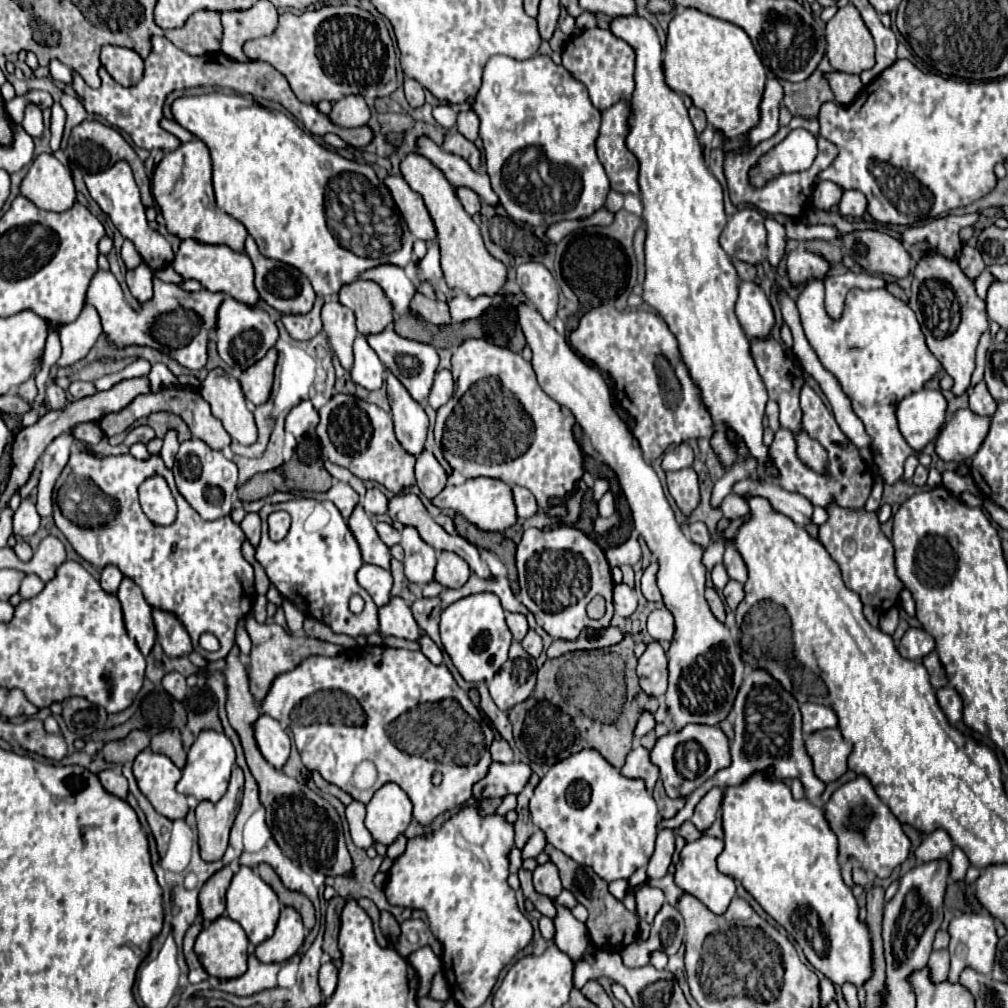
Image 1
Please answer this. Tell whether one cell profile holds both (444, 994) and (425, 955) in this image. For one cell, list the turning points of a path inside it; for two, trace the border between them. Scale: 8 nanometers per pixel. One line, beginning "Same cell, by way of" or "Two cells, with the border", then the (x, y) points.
Two cells, with the border (429, 996), (432, 986), (432, 980), (434, 976), (436, 976), (436, 974), (439, 971), (441, 971)

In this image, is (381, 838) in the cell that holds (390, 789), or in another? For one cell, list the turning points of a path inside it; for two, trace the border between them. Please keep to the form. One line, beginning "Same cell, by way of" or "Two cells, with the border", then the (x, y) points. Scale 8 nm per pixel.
Same cell, by way of (385, 814)

